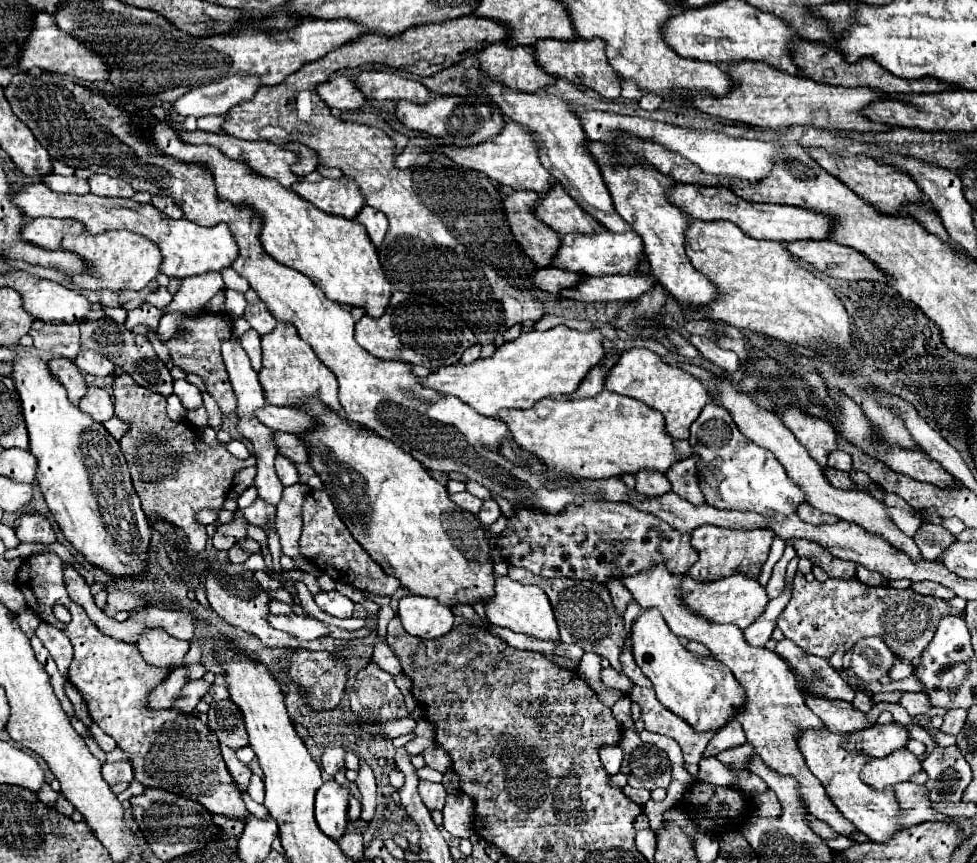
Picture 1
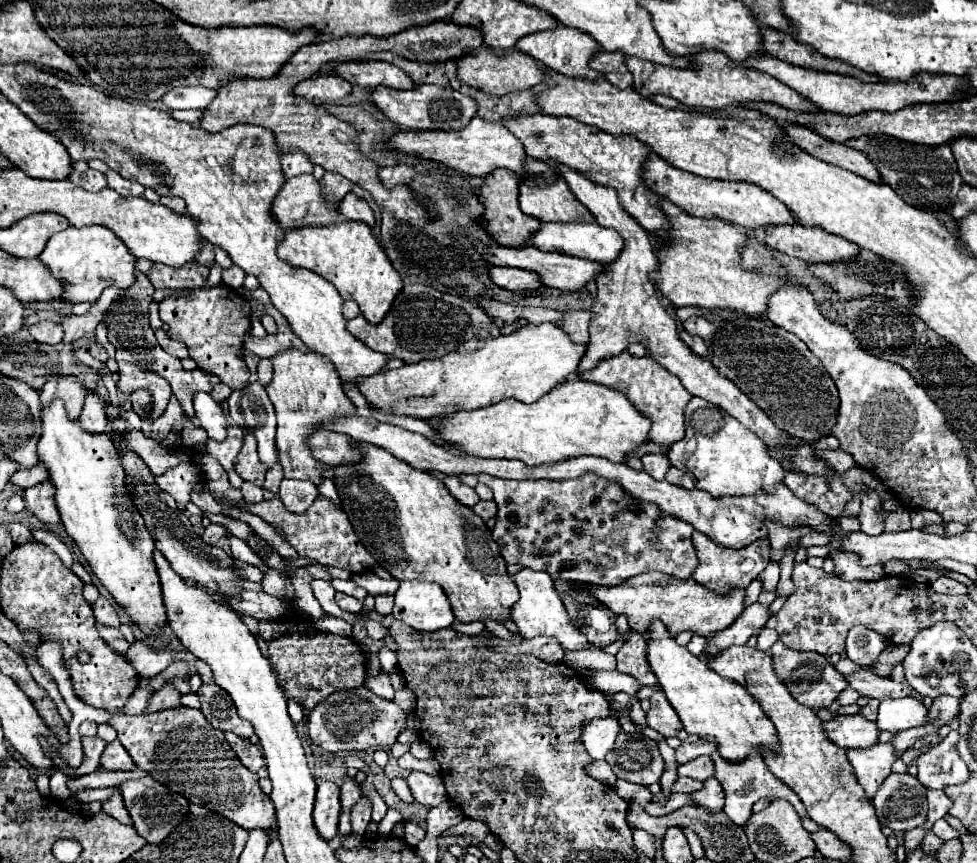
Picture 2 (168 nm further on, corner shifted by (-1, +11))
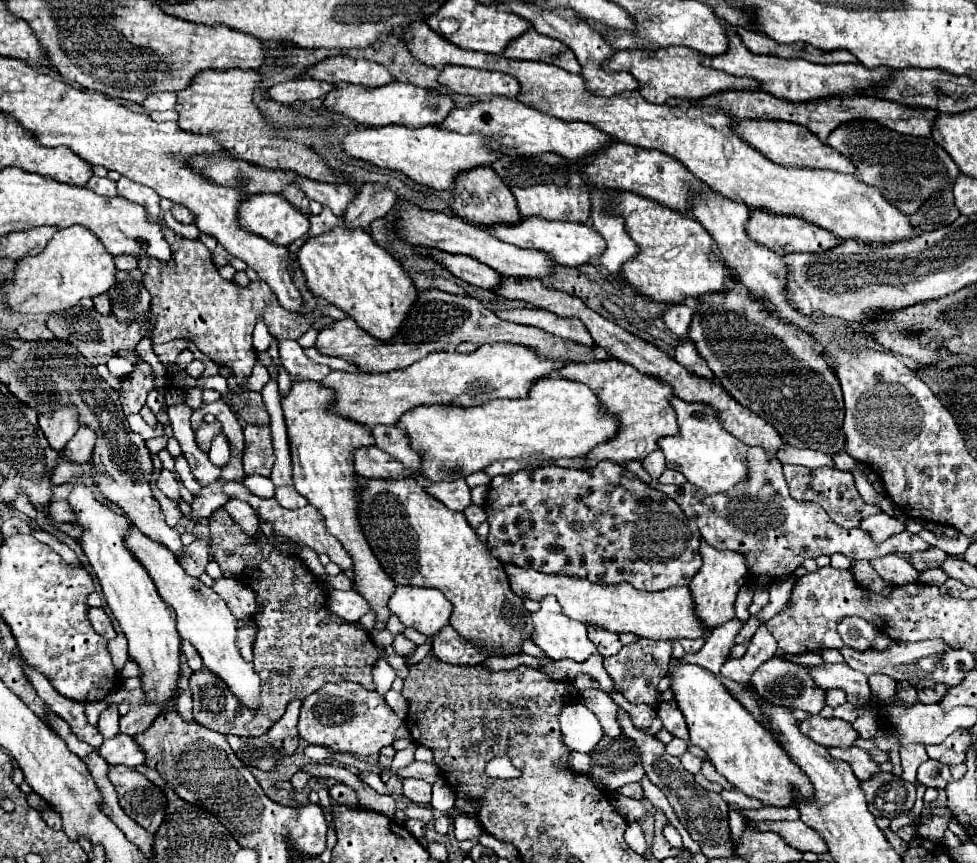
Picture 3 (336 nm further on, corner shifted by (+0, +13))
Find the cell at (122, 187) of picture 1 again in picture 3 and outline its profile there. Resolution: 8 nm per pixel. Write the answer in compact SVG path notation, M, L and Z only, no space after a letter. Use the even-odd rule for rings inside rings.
M121 176L121 178L117 180L117 192L119 192L119 196L123 196L123 198L127 198L127 200L145 206L145 210L147 210L149 216L151 216L151 222L159 222L159 220L161 220L161 218L159 218L159 214L161 214L159 196L157 196L151 188L143 186L143 184L135 184L135 182L131 182L129 178Z

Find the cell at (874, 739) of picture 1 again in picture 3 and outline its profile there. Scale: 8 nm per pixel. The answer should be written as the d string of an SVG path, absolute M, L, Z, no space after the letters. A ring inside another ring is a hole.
M809 716L801 722L803 734L825 748L849 748L859 738L859 732L853 728L851 722L841 718L823 718L823 716Z

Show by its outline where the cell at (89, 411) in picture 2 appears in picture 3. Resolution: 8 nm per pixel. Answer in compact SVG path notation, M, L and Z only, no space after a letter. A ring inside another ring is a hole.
M85 424L79 426L77 434L67 442L67 446L65 446L67 454L63 454L63 456L69 458L71 462L83 462L83 460L91 458L93 448L95 448L95 440L97 440L95 430L91 430Z

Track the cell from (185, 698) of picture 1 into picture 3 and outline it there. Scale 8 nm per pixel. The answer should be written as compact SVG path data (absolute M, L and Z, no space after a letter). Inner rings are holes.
M137 704L137 706L131 706L131 710L121 716L121 724L119 724L119 732L123 734L129 734L129 736L135 736L139 732L143 732L147 726L151 726L151 722L161 714L161 706L159 704Z

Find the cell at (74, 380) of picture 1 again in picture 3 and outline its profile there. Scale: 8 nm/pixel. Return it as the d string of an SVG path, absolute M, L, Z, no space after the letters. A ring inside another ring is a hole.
M59 404L55 410L39 414L39 426L47 436L51 448L59 450L75 436L79 428L79 412L73 404Z

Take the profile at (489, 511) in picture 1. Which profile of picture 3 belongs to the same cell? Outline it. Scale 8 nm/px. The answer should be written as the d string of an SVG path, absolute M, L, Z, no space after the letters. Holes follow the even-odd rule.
M471 504L463 514L465 514L465 518L469 520L469 524L471 524L473 528L477 528L481 522L485 522L485 520L487 520L485 510L483 510L481 506L477 506L477 504Z

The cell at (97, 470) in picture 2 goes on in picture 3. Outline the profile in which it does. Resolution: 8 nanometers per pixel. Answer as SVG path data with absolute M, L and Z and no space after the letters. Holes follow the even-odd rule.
M93 460L81 462L81 468L87 468L87 472L75 476L69 480L71 494L69 494L69 506L75 514L75 524L83 526L79 544L101 582L105 600L117 618L121 630L125 632L129 640L129 658L139 664L141 668L141 682L143 690L147 692L145 702L159 702L163 710L169 710L169 696L177 688L179 678L179 648L181 638L175 628L175 612L169 604L163 602L159 596L155 584L151 582L149 572L143 568L143 564L133 556L133 552L127 548L127 530L133 526L127 514L119 514L111 508L111 504L105 504L95 498L93 486L85 484L85 478L91 478L91 468L95 468Z

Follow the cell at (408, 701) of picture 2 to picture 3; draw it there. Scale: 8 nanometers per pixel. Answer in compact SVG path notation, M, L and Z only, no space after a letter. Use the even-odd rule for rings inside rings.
M389 690L385 694L385 702L391 706L391 710L395 710L395 714L399 714L399 718L407 718L407 710L409 710L409 702L395 690Z

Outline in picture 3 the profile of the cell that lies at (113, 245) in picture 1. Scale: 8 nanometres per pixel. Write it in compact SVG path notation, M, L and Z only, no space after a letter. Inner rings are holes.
M71 226L57 230L41 254L19 260L15 280L5 282L1 290L5 304L15 312L51 314L73 308L81 298L93 298L107 292L117 280L115 274L115 260L103 242L99 242L91 230L83 226Z

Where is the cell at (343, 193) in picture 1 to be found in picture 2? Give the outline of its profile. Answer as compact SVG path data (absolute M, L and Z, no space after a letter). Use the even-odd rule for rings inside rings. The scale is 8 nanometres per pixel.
M312 174L288 178L280 188L280 196L272 202L272 214L284 232L312 224L332 224L338 218L336 206L330 208L322 200L320 182Z

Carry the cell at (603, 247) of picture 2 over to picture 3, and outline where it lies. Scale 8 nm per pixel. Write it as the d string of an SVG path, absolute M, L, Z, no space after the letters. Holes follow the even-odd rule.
M523 218L519 224L509 226L509 224L495 224L489 228L495 238L503 238L509 244L515 244L519 248L533 248L533 250L543 250L553 260L561 266L571 266L577 268L581 264L587 264L591 258L599 258L605 252L605 238L599 236L599 232L593 226L587 224L577 224L577 222L547 222L541 218Z

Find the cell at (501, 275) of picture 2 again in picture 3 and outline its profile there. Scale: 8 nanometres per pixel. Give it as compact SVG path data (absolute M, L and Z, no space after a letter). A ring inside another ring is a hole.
M421 248L421 254L433 254L435 260L439 260L453 276L479 286L479 288L487 288L487 290L495 290L499 288L503 276L497 274L493 268L479 264L479 260L473 260L469 256L455 256L455 254L447 254L447 252L439 252L433 248Z

